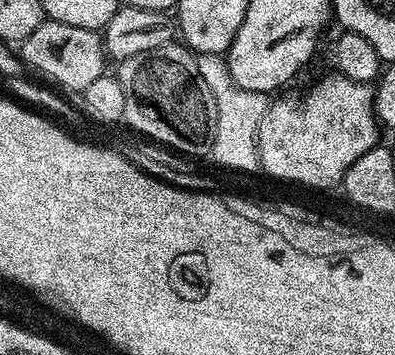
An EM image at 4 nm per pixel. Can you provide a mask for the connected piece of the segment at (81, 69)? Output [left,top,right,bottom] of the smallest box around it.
[20,19,108,93]

